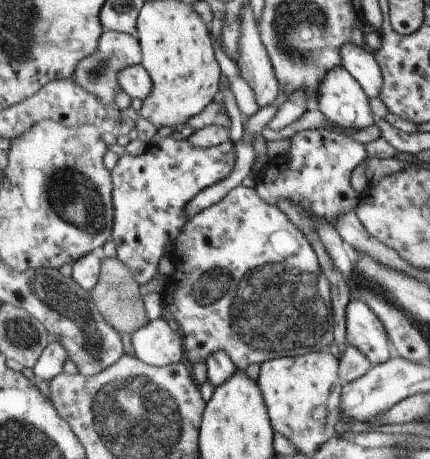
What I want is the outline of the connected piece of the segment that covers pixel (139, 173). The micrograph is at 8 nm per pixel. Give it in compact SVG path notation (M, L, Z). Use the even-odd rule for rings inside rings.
M165 137L161 141L161 143L157 145L153 145L145 152L145 154L140 157L134 157L133 155L129 155L125 153L116 166L111 170L112 171L112 181L114 184L114 218L115 218L115 229L114 229L114 237L112 241L117 246L117 257L121 259L128 267L129 270L132 270L136 281L145 285L147 282L151 282L155 276L157 276L157 270L159 270L159 260L166 256L165 248L171 242L175 242L176 238L183 233L184 226L189 222L190 218L188 218L188 214L186 210L188 209L188 204L202 191L209 189L211 186L217 185L217 182L225 181L225 178L228 178L236 167L237 161L237 150L235 143L231 140L227 140L227 142L223 142L220 146L212 147L212 148L199 148L194 147L188 140L173 140L173 138Z

